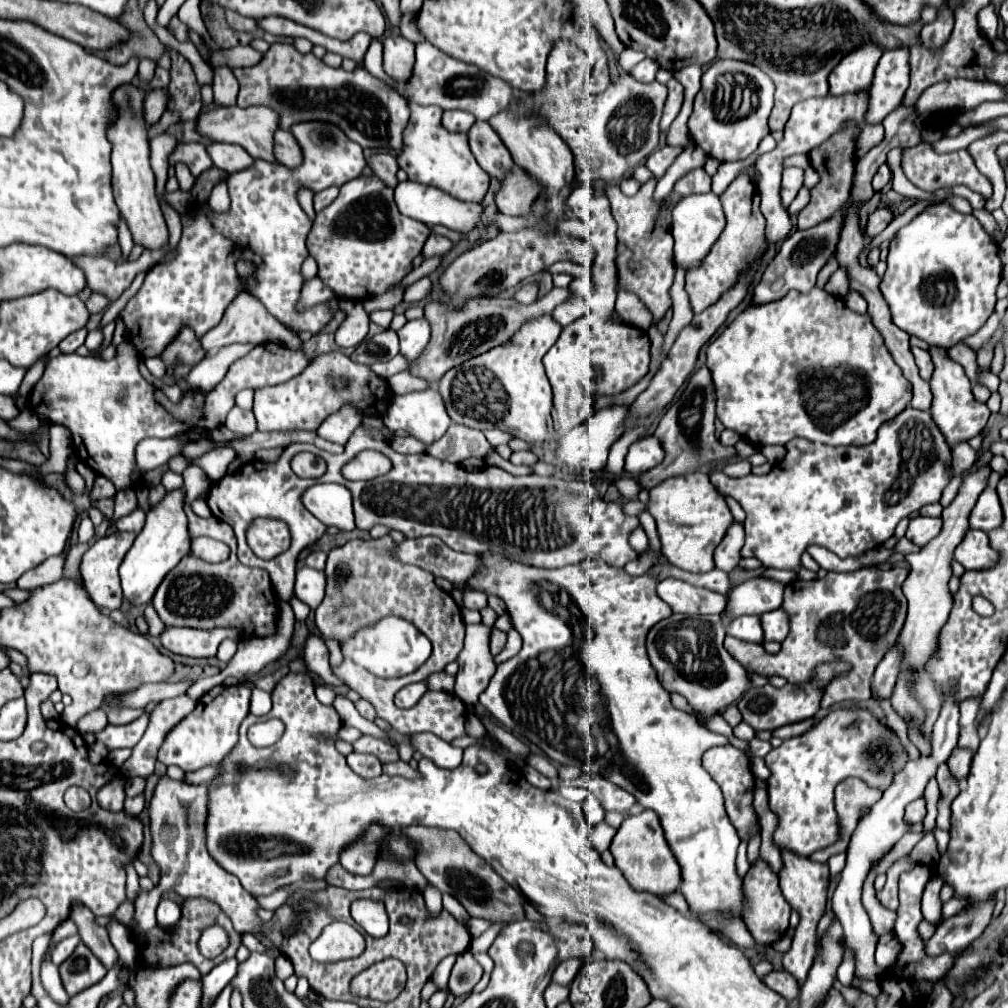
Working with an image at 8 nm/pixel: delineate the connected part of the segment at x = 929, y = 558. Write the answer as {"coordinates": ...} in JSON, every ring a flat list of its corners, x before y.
{"coordinates":[[983,465,977,473,965,477,957,497,953,499,953,503,949,507,943,509,943,531,937,539,933,539,933,543,927,543,921,553,909,553,905,555,905,559,909,561,911,565,911,573,909,577,905,579,903,583,903,593,909,601,909,611,907,611,907,621,905,621,905,627,897,639,897,643,903,647,903,667,901,667,901,675,899,675,899,681,895,685,895,691,893,691,893,697,891,697,891,705,893,709,903,717,913,717,915,719,915,725,919,727,921,731,921,725,923,725,923,719,925,719,925,711,919,707,919,703,915,701,915,697,909,693,909,671,911,669,921,669,925,665,925,661,929,659,931,651,935,651,935,645,937,645,937,635,939,635,939,629,943,627,945,619,949,617,949,611,951,611,951,605,953,605,953,595,949,591,949,577,951,577,951,559,953,559,953,549,959,545,959,541,963,539,965,531,969,529,969,513,979,497,979,493,987,487,987,475,989,471,992,471,989,465]]}

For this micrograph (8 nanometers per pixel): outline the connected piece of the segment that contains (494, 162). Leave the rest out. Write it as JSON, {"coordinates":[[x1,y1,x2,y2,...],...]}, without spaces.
{"coordinates":[[475,121,467,137,471,153,475,155,477,163,487,171,487,175,501,179,501,175,505,175,505,171,513,167,509,151,487,121]]}

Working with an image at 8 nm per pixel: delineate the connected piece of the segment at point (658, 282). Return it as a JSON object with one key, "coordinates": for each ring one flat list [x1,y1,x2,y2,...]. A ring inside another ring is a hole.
{"coordinates":[[661,147,655,153,651,153,645,161,645,167,653,173,653,177,641,185,637,195,625,197,617,185,611,185,607,191,611,213,617,221,617,291,629,291,641,299,641,303,647,307,647,311,653,315,653,323,661,321,665,313,671,309,671,295,669,289,673,285,675,277,675,263,673,263,673,237,667,223,667,217,663,215,663,209,667,203,677,205,681,201,681,195,671,193,667,199,655,201,655,185,665,175,667,167,675,161,675,157,681,153,679,147]]}

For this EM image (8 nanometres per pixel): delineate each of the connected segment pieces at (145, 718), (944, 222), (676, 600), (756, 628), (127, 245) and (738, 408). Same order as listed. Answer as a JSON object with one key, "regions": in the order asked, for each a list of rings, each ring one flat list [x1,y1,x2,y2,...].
{"regions":[[[141,715,139,719,135,719,129,725,121,725,121,727,107,725,97,735,97,739,103,741,109,751,123,749,123,747,135,747,135,743,141,739,141,731,147,729,147,723,149,723,149,715]],[[947,203,929,205,893,237,881,293,885,295,885,301,891,307,893,323,899,329,907,331,909,335,917,335,929,345,941,345,949,349,965,337,977,333,995,311,995,291,1001,281,1001,269,999,245,983,231,973,215,961,215]],[[663,579,657,585,657,591,665,603,673,609,673,613,685,613,685,615,713,615,721,613,725,609,727,597,715,591,709,591,705,587,689,585,681,579]],[[741,617,735,619,729,627,727,627,727,635,733,635,741,641,751,641,751,643,761,643,763,641,763,631,761,631,761,623,759,617]],[[121,219,121,221,119,221,118,237,119,237,118,243,121,247,122,255,123,255,122,260,127,261,128,255,134,246,134,242,133,242,131,232,129,230,126,222,123,219]],[[813,287,807,293,789,291,785,297,777,299,777,301,763,303,763,305,751,305,749,309,739,313,737,319,713,343,709,343,707,369,711,371,711,379,713,379,715,393,717,393,717,417,721,419,721,423,727,429,739,433,743,439,751,441,755,447,785,445,793,437,805,437,809,441,821,441,825,445,869,445,877,437,879,425,885,423,887,419,893,419,895,415,899,415,911,403,911,397,913,397,909,381,901,375,901,367,895,363,893,355,885,347,885,341,883,341,881,333,877,331,877,327,873,325,871,315,869,313,859,315,859,313,847,309,839,297,829,295,827,291,823,291,819,287]]]}

